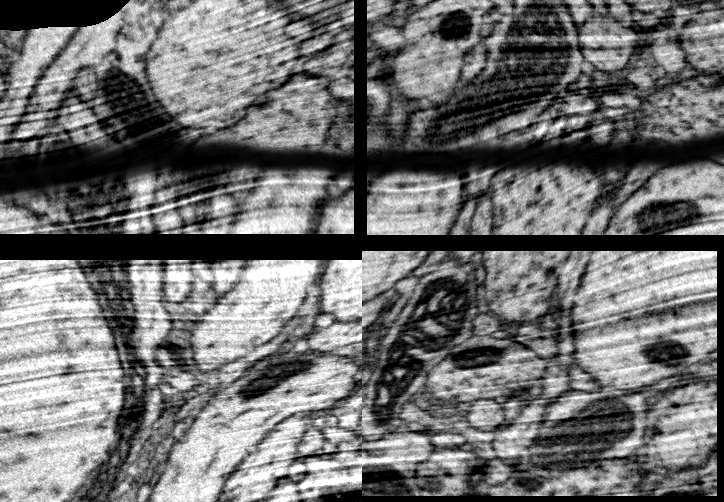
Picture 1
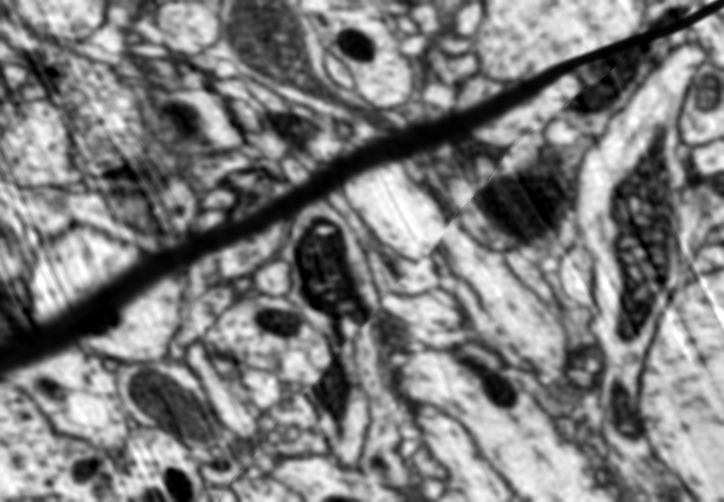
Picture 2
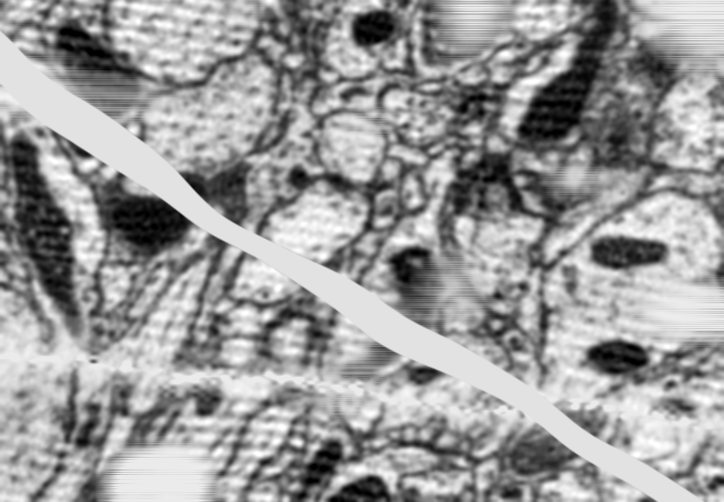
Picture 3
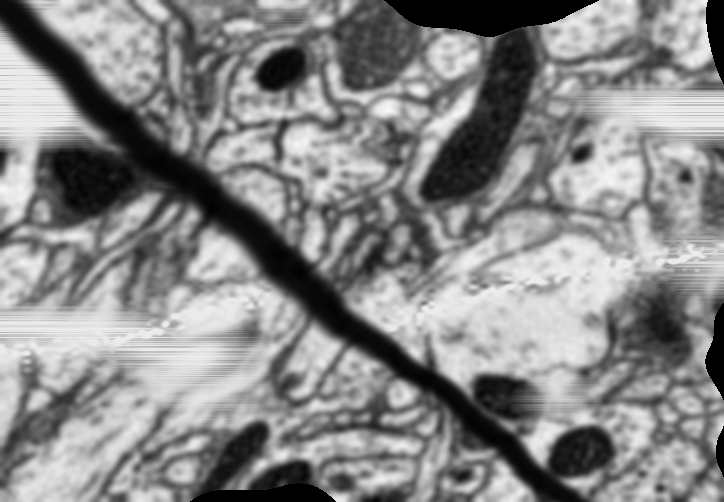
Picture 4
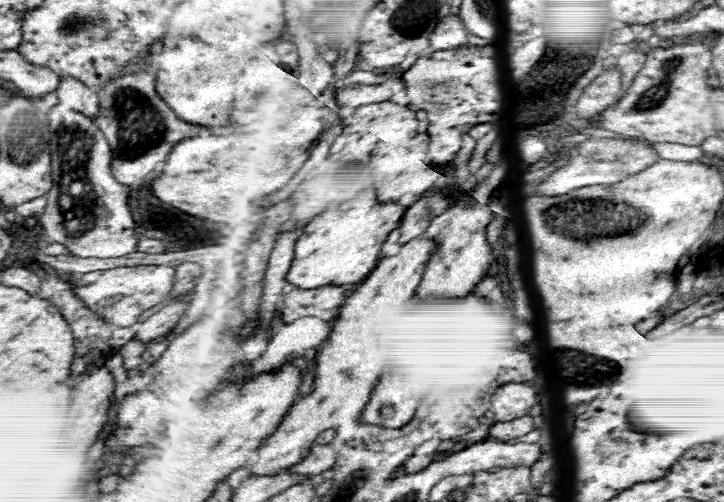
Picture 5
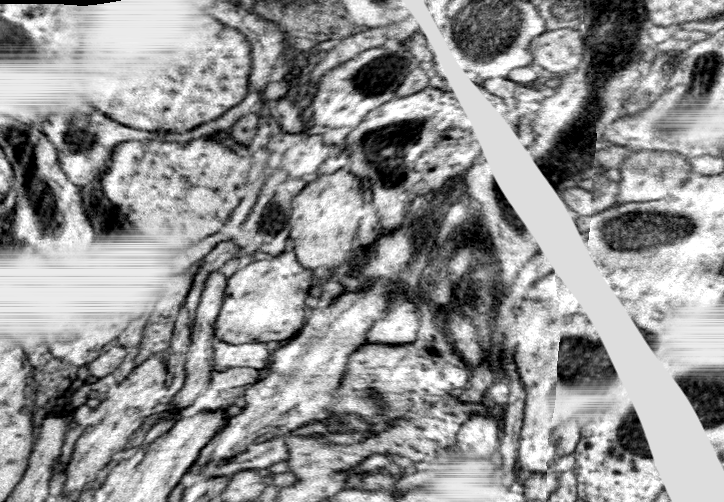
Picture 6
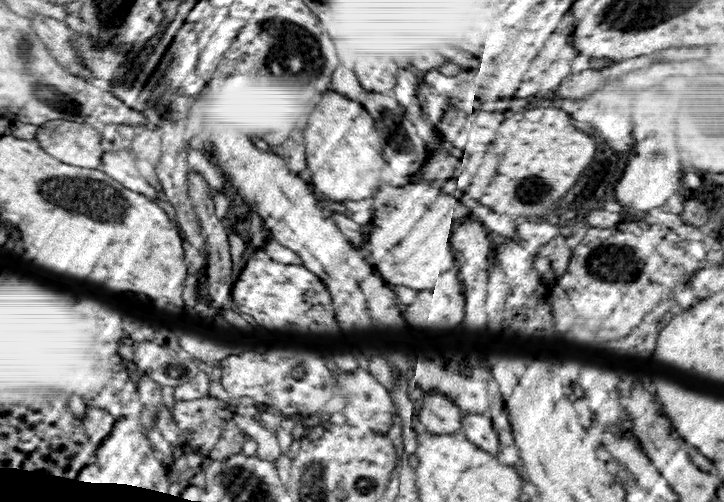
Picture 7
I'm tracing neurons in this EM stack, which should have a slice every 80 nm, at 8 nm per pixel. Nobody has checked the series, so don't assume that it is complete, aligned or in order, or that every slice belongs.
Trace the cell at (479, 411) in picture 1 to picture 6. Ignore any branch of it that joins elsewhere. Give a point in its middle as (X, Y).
(481, 438)

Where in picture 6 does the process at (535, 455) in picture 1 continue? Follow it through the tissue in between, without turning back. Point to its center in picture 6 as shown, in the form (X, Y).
(566, 439)

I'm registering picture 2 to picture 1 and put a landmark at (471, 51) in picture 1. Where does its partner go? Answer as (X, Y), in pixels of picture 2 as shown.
(342, 64)

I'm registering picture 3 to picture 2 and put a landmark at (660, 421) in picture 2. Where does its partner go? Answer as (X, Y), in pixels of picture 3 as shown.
(50, 442)

